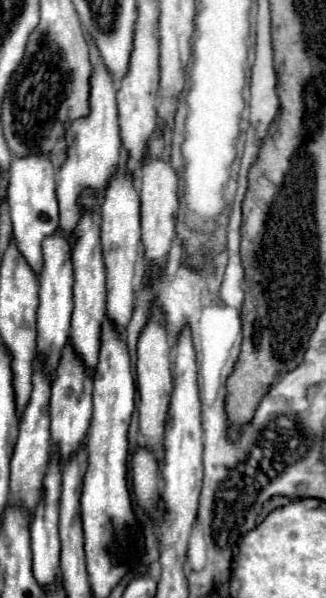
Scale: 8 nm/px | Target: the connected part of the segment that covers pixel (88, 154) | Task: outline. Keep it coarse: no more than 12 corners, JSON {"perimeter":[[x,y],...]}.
{"perimeter":[[87,35],[89,113],[65,129],[61,231],[75,241],[77,197],[121,161],[117,85]]}

